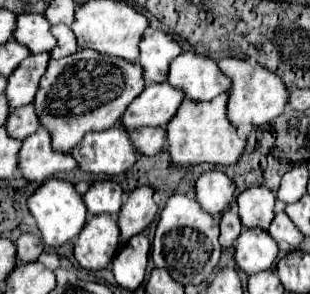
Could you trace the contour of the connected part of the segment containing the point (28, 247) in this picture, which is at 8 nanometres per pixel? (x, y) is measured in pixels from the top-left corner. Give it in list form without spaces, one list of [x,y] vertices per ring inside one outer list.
[[[24,233],[18,237],[16,241],[16,247],[18,247],[18,261],[20,263],[32,263],[36,261],[40,255],[42,255],[42,241],[40,237],[32,235],[32,233]]]

